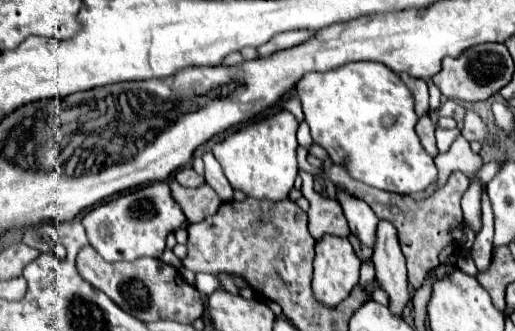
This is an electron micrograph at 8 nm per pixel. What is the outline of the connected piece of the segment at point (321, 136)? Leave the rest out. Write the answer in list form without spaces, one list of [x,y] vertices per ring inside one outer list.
[[[356,61],[328,73],[306,73],[296,83],[296,93],[304,103],[304,115],[314,143],[328,151],[332,163],[344,165],[352,179],[400,195],[422,193],[428,185],[436,183],[438,169],[434,159],[424,151],[414,131],[418,121],[418,115],[414,113],[414,95],[386,65],[374,61]]]

